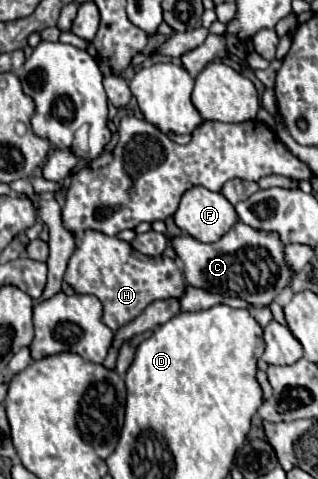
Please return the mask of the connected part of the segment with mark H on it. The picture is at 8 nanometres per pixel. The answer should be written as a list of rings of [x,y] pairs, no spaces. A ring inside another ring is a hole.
[[[92,230],[84,234],[82,242],[70,256],[64,282],[68,282],[76,294],[94,294],[102,302],[102,322],[110,330],[118,330],[120,326],[140,316],[154,300],[180,298],[186,288],[184,276],[172,258],[144,256],[128,242]]]

